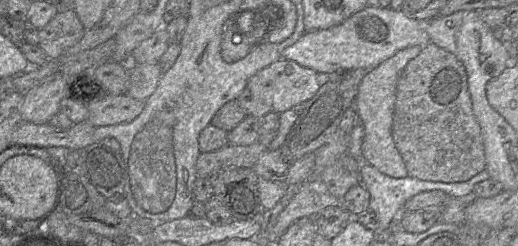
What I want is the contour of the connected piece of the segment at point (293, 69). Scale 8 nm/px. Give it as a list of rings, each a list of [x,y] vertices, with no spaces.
[[[280,58],[252,76],[248,80],[246,88],[250,90],[256,100],[270,106],[273,112],[280,114],[311,99],[320,86],[317,72],[294,61]]]

